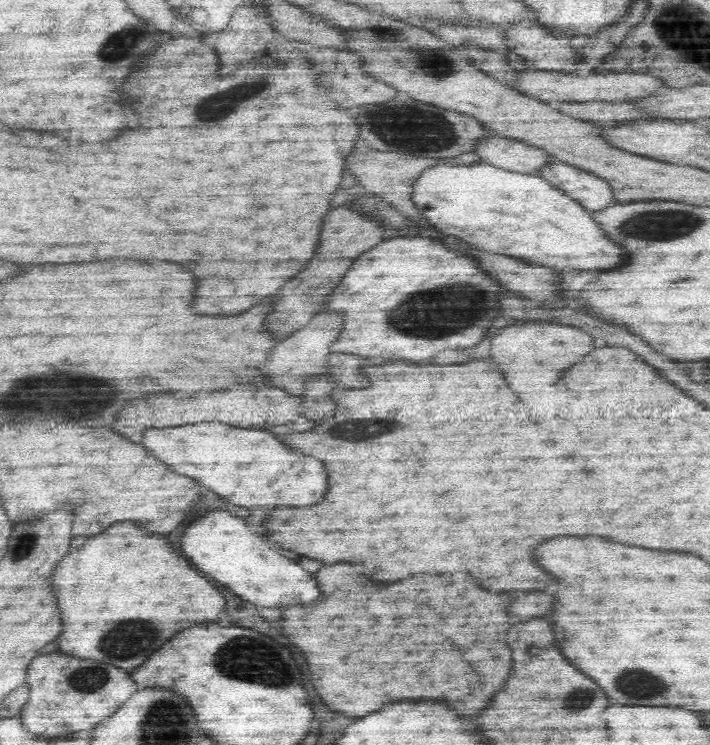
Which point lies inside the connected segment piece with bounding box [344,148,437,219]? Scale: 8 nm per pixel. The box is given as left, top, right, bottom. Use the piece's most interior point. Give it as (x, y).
(390, 175)

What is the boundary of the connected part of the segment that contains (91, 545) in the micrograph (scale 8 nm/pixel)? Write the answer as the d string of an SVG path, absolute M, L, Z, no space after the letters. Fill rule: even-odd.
M126 522L106 528L104 532L88 538L80 548L70 550L54 566L48 584L56 596L62 620L62 632L54 640L58 648L56 653L106 662L127 673L146 660L146 656L150 656L150 652L164 644L174 632L204 620L214 620L224 610L224 596L194 568L190 568L190 564L180 558L162 536L146 534ZM130 624L146 624L148 630L132 638Z

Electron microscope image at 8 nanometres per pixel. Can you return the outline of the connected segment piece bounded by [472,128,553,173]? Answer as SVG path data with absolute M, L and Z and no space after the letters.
M491 128L483 129L484 136L474 140L472 153L480 160L486 161L498 168L524 173L535 173L538 166L553 156L546 156L544 149L534 148L523 141L514 140L514 137L502 136L494 133Z

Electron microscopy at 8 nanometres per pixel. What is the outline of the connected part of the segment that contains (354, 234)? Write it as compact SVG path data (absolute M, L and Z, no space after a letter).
M336 208L326 212L322 218L318 248L314 258L338 260L338 258L356 258L360 252L382 242L386 228L376 221L354 214L348 208Z

